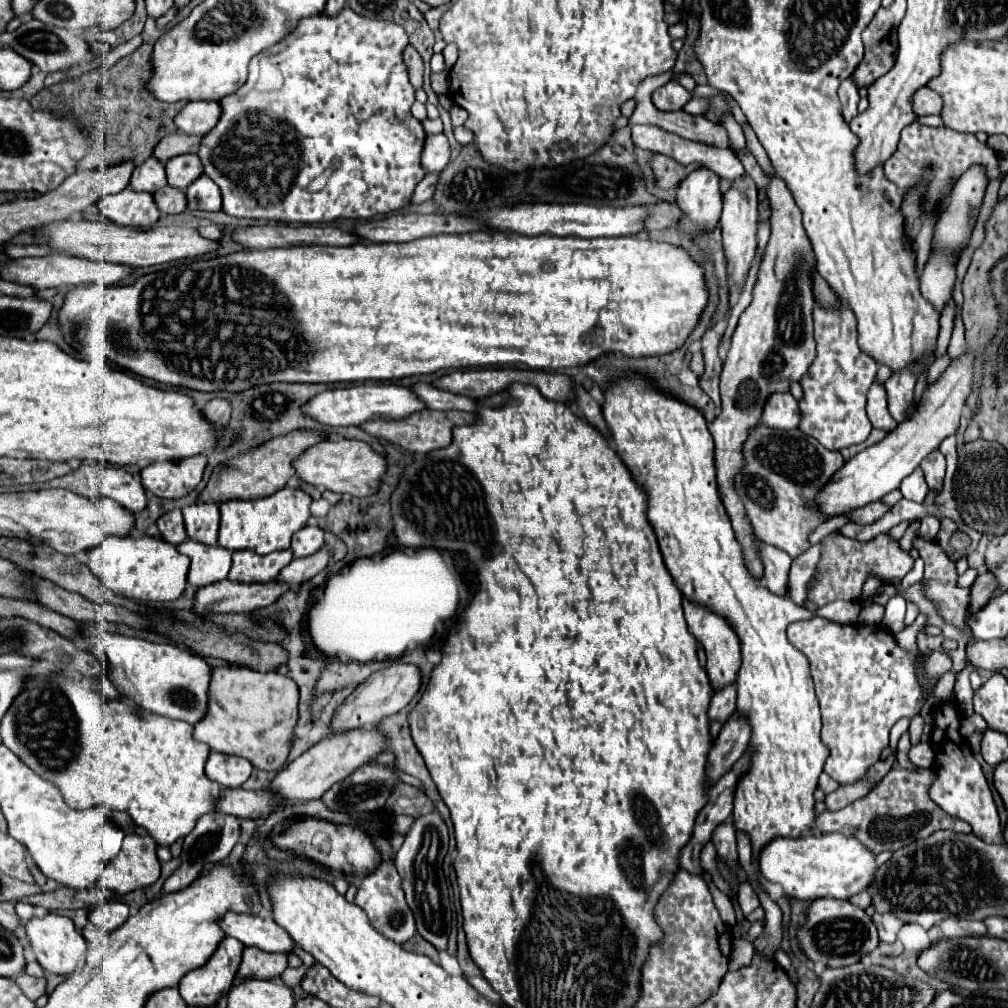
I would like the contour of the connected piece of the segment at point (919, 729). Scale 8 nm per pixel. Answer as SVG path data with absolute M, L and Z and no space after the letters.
M915 717L911 721L909 733L911 733L911 745L917 745L921 741L921 737L923 737L923 719L921 717Z

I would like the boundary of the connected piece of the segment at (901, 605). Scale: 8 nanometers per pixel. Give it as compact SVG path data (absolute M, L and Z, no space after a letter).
M899 595L889 599L886 607L882 626L891 633L897 633L905 628L906 601Z

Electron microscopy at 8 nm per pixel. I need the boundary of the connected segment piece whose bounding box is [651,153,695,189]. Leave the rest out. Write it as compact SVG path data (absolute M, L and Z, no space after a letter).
M659 153L653 155L651 163L653 163L653 173L657 179L657 185L661 189L669 189L673 185L679 185L687 177L687 173L691 173L695 169L695 165L679 165L671 157L659 155Z

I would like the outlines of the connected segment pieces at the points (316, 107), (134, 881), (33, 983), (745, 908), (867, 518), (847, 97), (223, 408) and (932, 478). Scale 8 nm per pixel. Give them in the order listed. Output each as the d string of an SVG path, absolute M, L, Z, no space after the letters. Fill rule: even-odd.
M347 7L337 17L327 17L325 13L321 13L321 15L303 19L295 29L295 33L287 35L267 51L255 55L249 63L247 83L239 91L221 99L223 115L219 123L203 137L201 149L199 149L199 157L203 161L205 173L219 185L221 195L225 193L233 195L245 207L245 209L231 211L231 205L223 205L223 211L233 217L267 219L267 221L279 221L279 223L331 223L335 219L369 219L373 215L391 213L409 205L415 185L425 175L421 167L425 133L421 123L411 115L415 89L409 81L407 67L403 63L403 49L407 43L409 39L401 25L395 25L391 21L381 21L381 19L365 19Z
M127 835L121 847L121 853L115 861L109 861L99 877L99 887L109 889L117 895L131 893L153 885L159 879L161 863L155 855L157 845L151 837Z
M19 975L15 979L15 983L19 985L19 989L23 989L23 995L27 995L31 1001L39 999L41 995L45 995L45 979L37 979L37 977L29 977L29 975Z
M747 882L742 883L739 887L738 902L745 917L760 906L757 894Z
M875 501L871 505L865 505L861 509L853 509L851 513L845 513L845 517L853 523L869 525L869 523L875 523L879 517L883 517L889 509L891 509L891 505L885 505L883 501Z
M851 77L841 83L839 99L841 99L841 105L843 105L845 121L851 121L857 115L857 103L859 103L859 87L855 85L855 81Z
M211 399L205 407L203 407L205 417L215 423L215 425L227 425L231 419L231 405L225 399Z
M933 451L929 457L923 459L921 469L925 473L925 483L929 491L935 491L935 495L943 489L943 477L945 477L945 457L941 451Z

